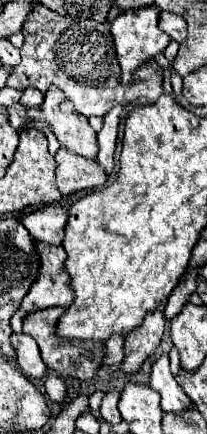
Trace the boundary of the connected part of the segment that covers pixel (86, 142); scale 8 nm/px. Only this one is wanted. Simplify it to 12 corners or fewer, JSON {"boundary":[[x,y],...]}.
{"boundary":[[51,87],[41,107],[21,109],[23,121],[49,127],[61,147],[97,157],[97,133]]}

